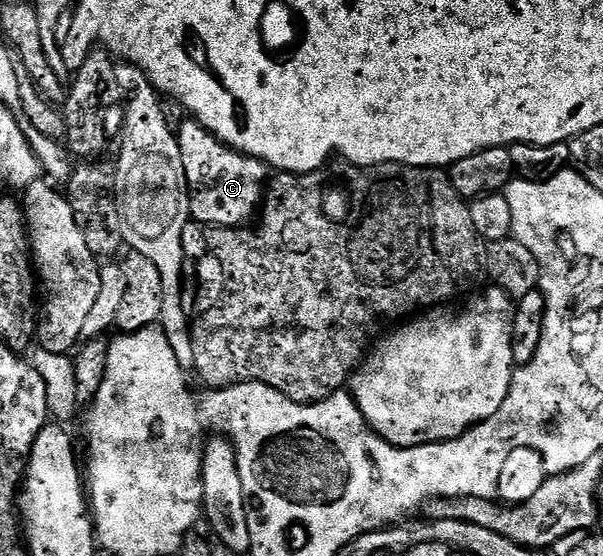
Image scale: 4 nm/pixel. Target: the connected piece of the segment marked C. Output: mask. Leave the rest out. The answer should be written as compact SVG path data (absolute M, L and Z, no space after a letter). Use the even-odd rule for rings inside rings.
M185 120L175 130L179 144L179 156L183 156L183 172L189 189L190 212L194 223L202 222L205 228L231 226L241 228L249 217L254 217L263 191L270 177L270 167L257 158L241 154L219 141L211 131L199 123Z

